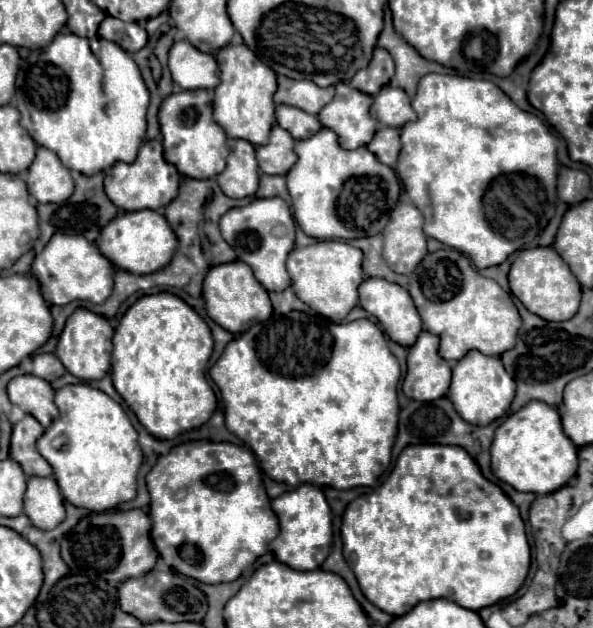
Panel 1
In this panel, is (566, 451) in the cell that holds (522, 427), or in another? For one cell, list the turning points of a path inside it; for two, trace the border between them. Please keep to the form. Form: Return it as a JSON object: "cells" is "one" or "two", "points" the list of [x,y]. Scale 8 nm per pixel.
{"cells":"one","points":[[556,442]]}

